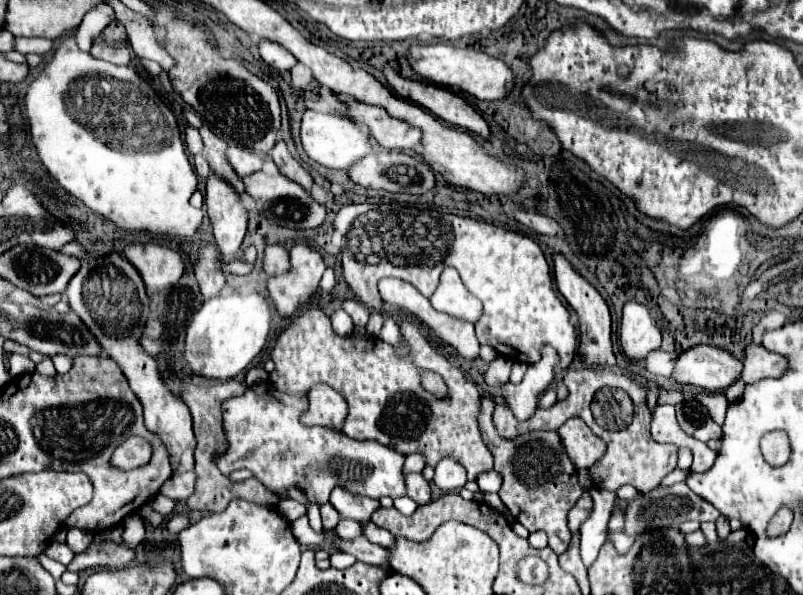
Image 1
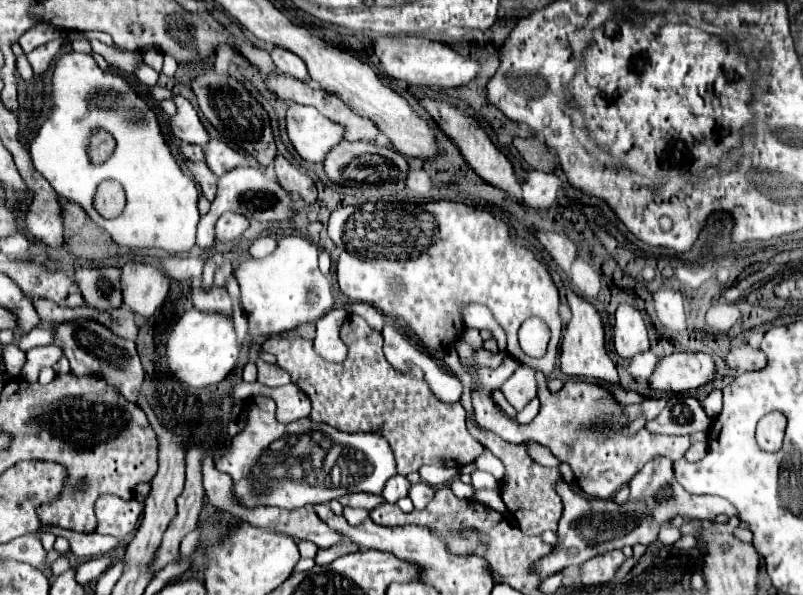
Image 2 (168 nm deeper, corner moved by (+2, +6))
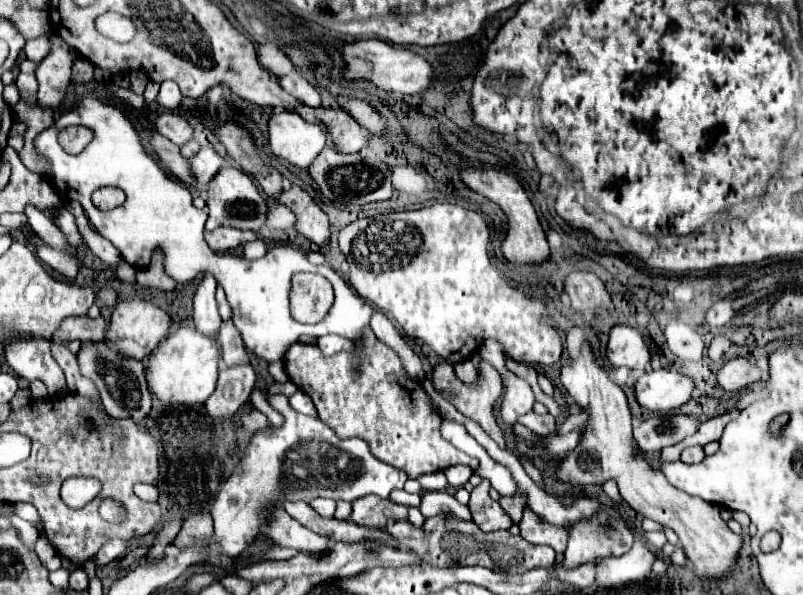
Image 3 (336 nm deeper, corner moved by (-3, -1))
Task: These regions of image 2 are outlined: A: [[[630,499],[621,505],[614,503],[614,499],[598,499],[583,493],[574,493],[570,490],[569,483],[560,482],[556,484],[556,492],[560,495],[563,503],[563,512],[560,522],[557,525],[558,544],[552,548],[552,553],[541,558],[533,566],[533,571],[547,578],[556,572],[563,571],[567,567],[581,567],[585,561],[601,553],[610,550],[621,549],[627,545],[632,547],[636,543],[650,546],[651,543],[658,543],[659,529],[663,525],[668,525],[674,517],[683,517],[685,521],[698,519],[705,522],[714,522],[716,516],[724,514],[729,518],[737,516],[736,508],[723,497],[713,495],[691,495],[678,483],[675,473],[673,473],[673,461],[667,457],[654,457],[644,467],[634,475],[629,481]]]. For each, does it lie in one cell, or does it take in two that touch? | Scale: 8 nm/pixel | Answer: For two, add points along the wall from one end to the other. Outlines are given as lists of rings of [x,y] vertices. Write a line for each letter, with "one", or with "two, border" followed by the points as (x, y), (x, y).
A: one

